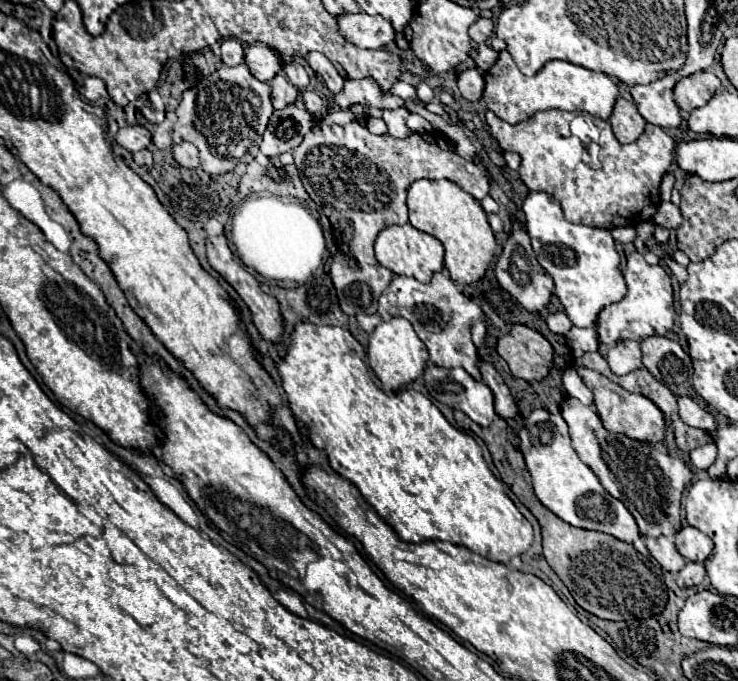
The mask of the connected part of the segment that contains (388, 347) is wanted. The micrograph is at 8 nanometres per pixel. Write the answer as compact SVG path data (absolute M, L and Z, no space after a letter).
M392 318L382 322L372 334L368 344L368 362L378 380L382 382L384 392L396 392L408 382L414 382L418 376L424 374L424 368L428 364L428 350L424 342L414 332L412 324L404 318Z

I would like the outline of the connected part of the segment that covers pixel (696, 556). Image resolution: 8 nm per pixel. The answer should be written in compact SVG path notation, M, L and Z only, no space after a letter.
M684 526L674 538L676 538L678 552L692 562L704 562L714 548L712 538L692 526Z

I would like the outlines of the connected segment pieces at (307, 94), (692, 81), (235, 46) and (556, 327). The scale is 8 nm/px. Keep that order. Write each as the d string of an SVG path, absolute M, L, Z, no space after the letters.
M304 90L302 92L302 100L304 100L306 110L316 118L322 118L326 114L326 110L328 110L328 106L322 102L322 98L312 90Z
M694 72L692 76L680 78L674 86L674 102L684 114L688 114L694 108L704 106L720 90L720 80L712 72Z
M234 38L224 40L222 42L222 54L220 54L220 58L222 58L222 62L226 66L238 66L238 64L242 64L244 62L244 48L242 48L242 44L238 40L234 40Z
M554 312L546 318L546 324L548 328L554 332L554 334L568 334L568 330L572 328L572 322L568 320L568 316L564 312Z

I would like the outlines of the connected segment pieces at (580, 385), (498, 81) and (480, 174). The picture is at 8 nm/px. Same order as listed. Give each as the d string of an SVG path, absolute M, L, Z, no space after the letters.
M574 368L564 370L564 374L562 374L562 382L564 382L566 392L568 392L570 396L578 398L582 404L590 406L590 404L594 402L594 400L592 400L592 392L586 388L586 384L582 382L582 378L576 374L576 370L574 370Z
M502 50L498 52L496 64L488 72L484 72L482 96L488 104L488 110L492 110L496 116L500 116L502 120L510 124L522 122L530 118L534 112L550 110L550 108L570 110L570 112L582 110L596 118L608 120L608 116L614 110L614 102L618 98L618 86L602 72L592 72L592 70L586 70L582 66L576 66L564 60L546 62L542 70L536 72L534 76L524 76L516 68L512 56L506 50Z
M352 120L346 126L328 126L328 124L316 124L302 140L298 148L294 148L294 164L300 172L300 180L310 194L310 198L320 206L320 210L328 216L334 232L334 240L338 246L338 252L330 266L330 276L336 286L338 302L344 314L358 316L358 314L376 314L378 296L386 290L386 286L392 280L392 272L378 264L374 258L374 240L390 224L406 224L408 214L406 212L392 212L392 208L404 208L406 206L406 190L414 180L430 178L430 180L450 180L456 182L464 192L472 194L476 200L490 194L490 178L486 170L480 164L466 162L460 158L452 146L442 136L428 136L428 142L422 136L410 134L408 138L392 138L390 134L370 134L368 128L356 120Z

